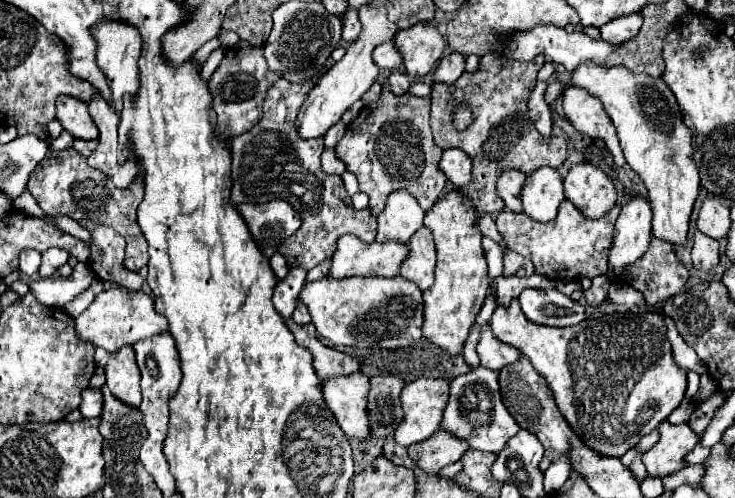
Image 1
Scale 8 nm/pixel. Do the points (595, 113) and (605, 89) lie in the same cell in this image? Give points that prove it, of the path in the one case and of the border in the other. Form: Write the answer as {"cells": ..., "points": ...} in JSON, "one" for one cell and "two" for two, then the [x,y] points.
{"cells":"two","points":[[577,87],[584,88],[587,92],[590,92],[590,95],[598,96],[598,99],[601,99],[617,131]]}

